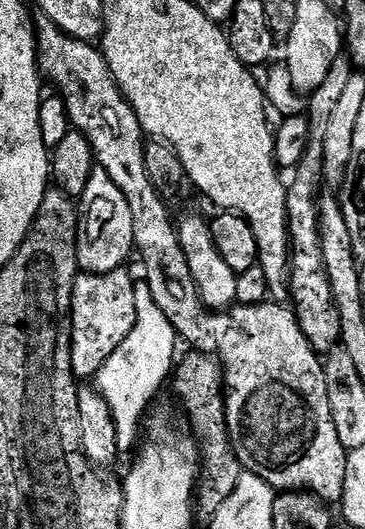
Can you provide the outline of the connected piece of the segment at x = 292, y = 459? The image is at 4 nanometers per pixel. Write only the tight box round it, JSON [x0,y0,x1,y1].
[36,19,348,503]

